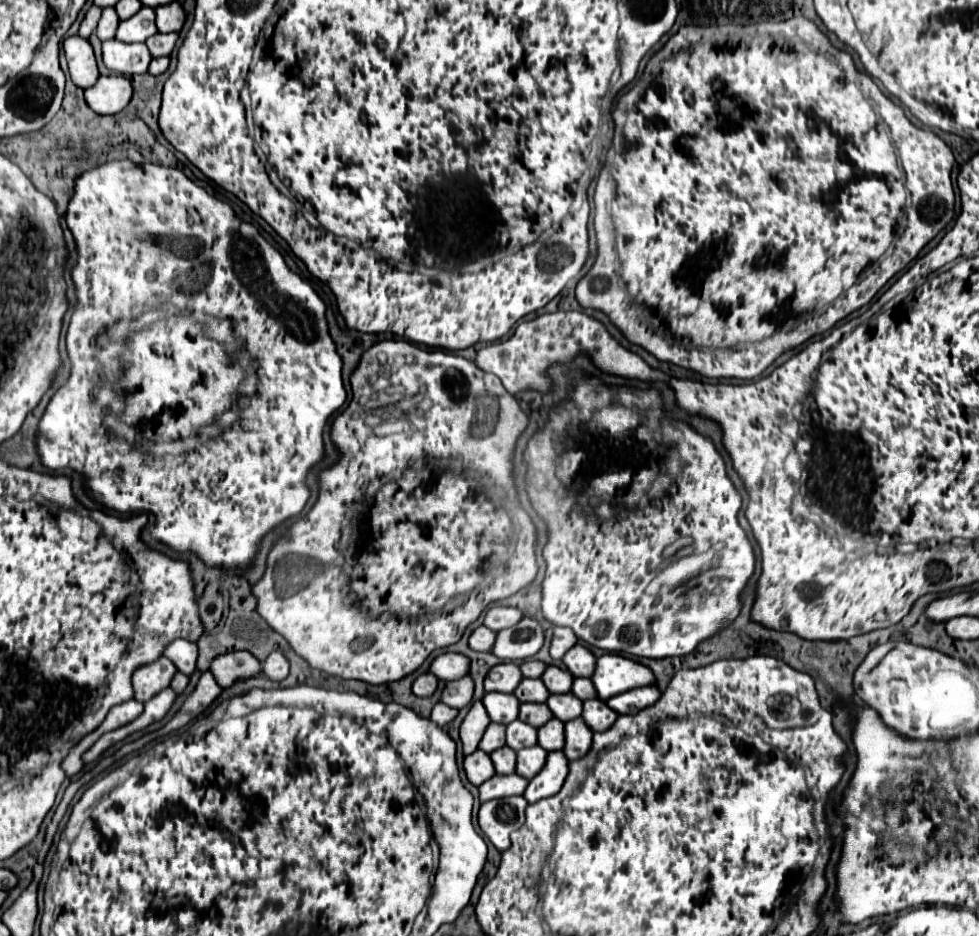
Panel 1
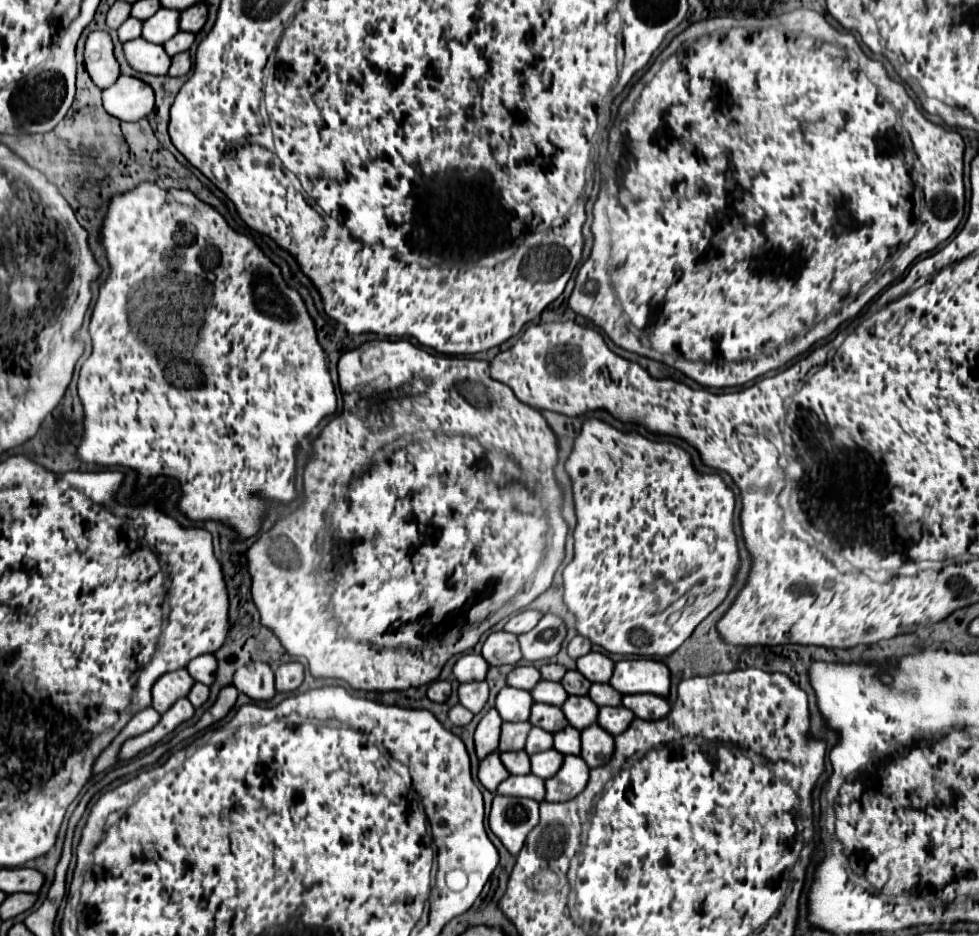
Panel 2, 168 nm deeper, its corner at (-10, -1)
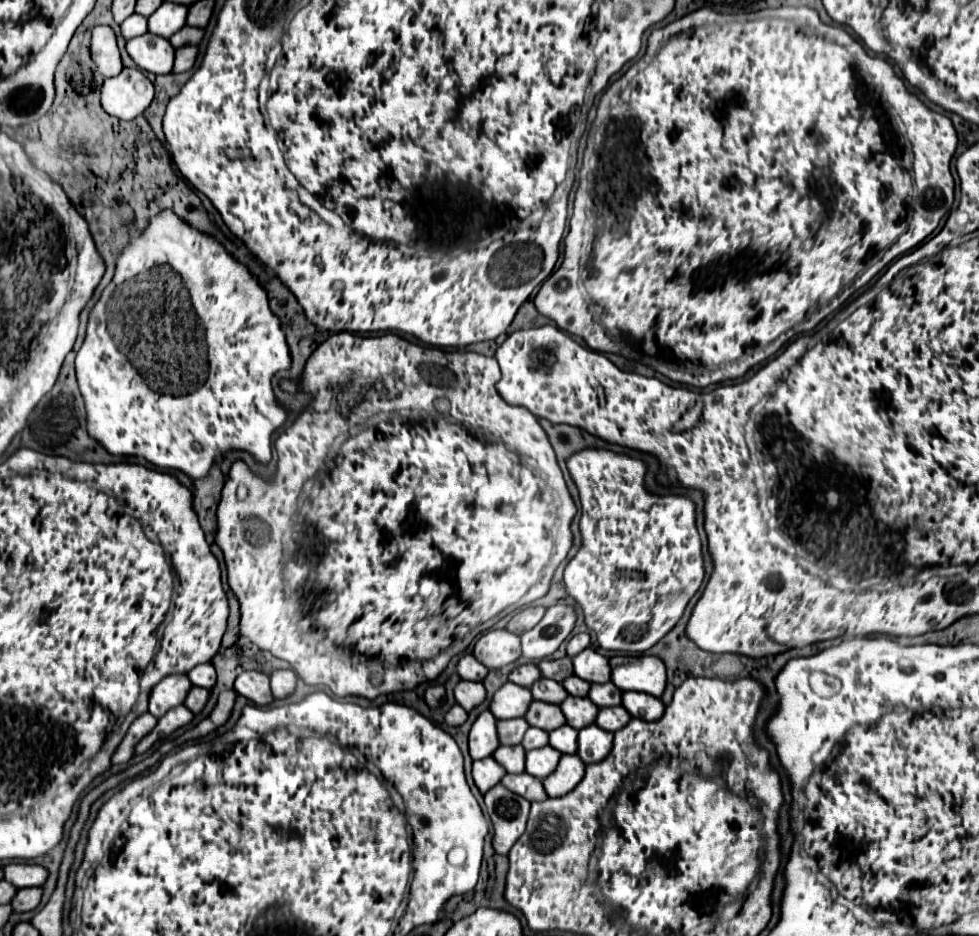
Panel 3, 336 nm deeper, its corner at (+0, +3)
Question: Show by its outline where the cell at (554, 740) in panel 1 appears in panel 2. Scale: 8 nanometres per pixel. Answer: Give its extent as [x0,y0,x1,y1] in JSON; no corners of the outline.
[554,726,580,754]

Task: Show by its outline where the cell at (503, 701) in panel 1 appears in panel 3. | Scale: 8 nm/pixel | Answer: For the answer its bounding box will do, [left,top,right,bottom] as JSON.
[490,682,532,720]

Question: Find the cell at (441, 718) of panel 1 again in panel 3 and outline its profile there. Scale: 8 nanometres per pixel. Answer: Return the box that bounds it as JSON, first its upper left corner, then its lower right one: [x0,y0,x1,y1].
[446,704,468,726]

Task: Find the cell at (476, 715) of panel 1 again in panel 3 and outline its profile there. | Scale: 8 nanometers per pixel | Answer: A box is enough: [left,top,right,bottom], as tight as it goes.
[470,710,498,760]

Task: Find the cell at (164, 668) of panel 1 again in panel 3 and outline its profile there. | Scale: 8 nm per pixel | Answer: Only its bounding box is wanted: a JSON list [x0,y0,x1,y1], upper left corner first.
[150,674,192,718]

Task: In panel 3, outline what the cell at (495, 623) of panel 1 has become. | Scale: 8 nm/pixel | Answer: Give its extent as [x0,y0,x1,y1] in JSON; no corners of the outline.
[506,606,546,636]

